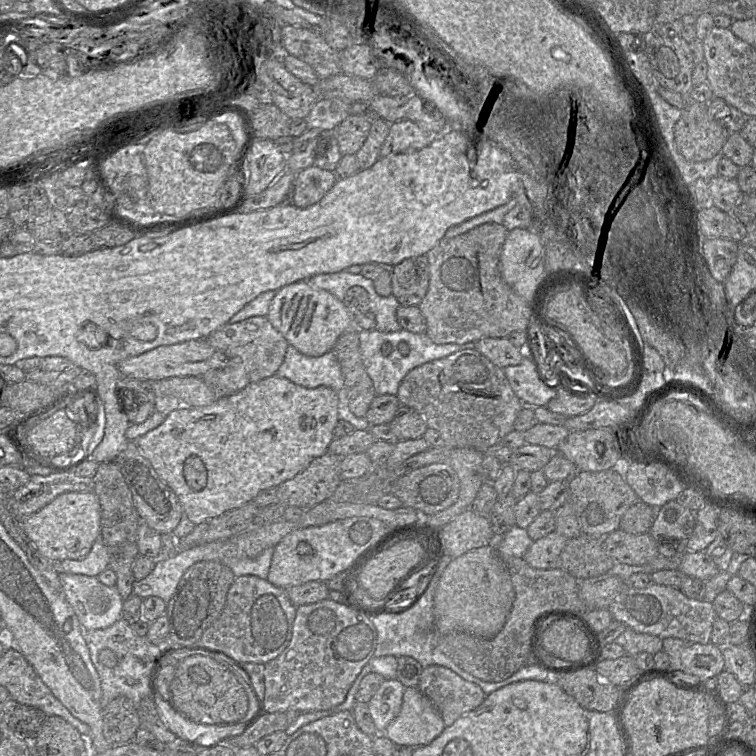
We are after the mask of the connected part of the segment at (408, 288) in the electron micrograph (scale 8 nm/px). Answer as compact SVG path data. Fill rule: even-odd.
M426 254L407 258L391 268L392 294L400 305L418 306L428 291L429 262Z

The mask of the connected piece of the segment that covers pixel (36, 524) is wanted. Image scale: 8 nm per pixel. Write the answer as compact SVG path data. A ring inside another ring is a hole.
M65 492L21 523L26 536L46 559L53 563L80 560L87 556L100 536L100 501L95 492Z

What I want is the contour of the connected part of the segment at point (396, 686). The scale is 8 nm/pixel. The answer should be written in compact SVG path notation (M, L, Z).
M397 678L385 679L367 703L378 733L383 733L399 714L405 688Z

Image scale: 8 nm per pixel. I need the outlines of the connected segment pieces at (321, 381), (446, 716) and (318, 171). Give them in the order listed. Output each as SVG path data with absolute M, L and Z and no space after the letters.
M289 344L285 358L275 375L306 388L319 386L332 388L339 398L339 419L348 421L356 430L367 430L371 427L365 417L357 417L351 412L344 376L332 350L322 356L311 357L302 354Z
M440 665L423 668L417 688L438 710L446 727L479 707L486 697L480 686Z
M315 165L299 171L294 179L293 204L306 208L319 202L337 179L335 172Z

